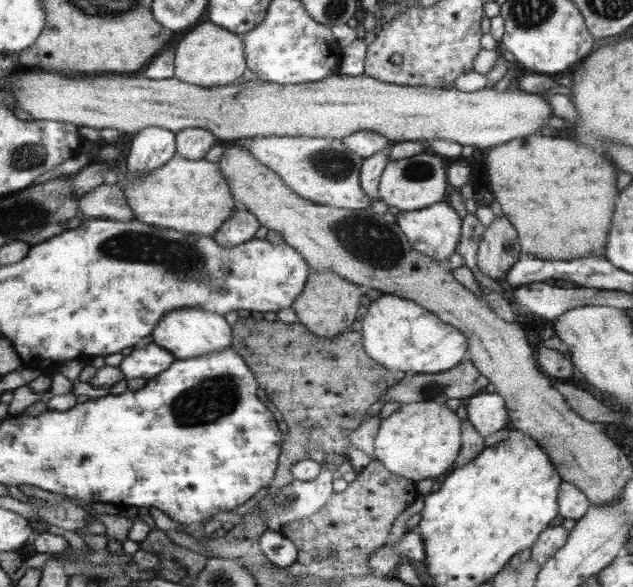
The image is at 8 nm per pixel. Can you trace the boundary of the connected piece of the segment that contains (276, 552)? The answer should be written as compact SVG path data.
M268 529L259 538L259 545L273 565L286 568L297 561L299 553L297 546L282 532Z

